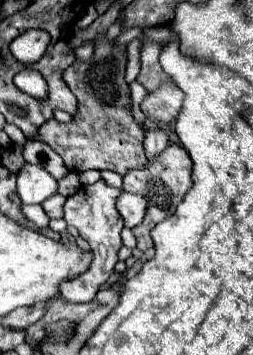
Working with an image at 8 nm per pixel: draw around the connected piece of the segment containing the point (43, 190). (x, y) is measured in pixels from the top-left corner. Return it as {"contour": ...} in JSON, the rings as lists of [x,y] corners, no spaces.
{"contour":[[[25,164],[17,176],[17,192],[21,204],[41,204],[57,192],[57,180],[43,168]]]}

